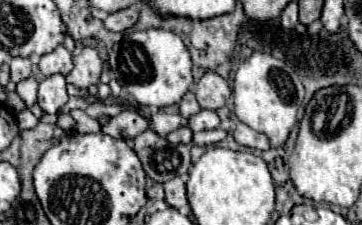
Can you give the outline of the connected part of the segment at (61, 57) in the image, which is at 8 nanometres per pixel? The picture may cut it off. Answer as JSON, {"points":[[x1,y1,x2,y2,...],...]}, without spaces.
{"points":[[62,45,40,59,40,71,44,77,50,77,54,73,68,75,70,69,72,69,72,55]]}

